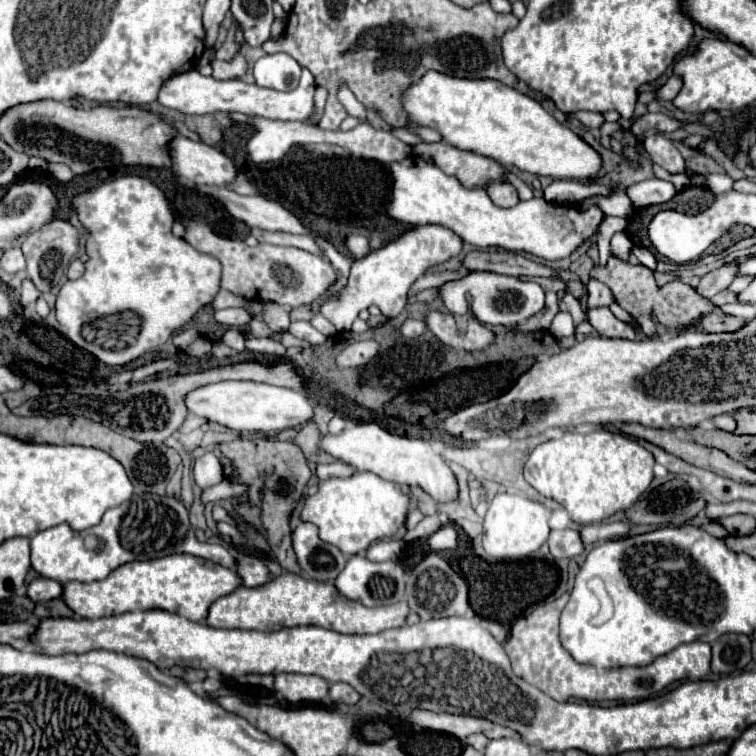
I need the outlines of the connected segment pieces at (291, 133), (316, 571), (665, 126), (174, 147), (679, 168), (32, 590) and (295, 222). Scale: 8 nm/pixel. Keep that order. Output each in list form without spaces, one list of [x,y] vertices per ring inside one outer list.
[[[250,117],[256,135],[248,141],[248,159],[254,163],[280,161],[290,147],[310,143],[330,143],[328,131],[300,121],[272,121],[264,117]]]
[[[300,521],[292,531],[292,547],[302,573],[314,581],[334,583],[334,579],[346,565],[346,557],[340,553],[340,549],[324,543],[318,537],[316,525],[308,521]]]
[[[648,113],[642,119],[632,123],[632,133],[638,137],[644,131],[676,131],[676,129],[682,129],[684,125],[686,123],[682,123],[682,121],[674,119],[674,117],[662,115],[662,113]]]
[[[180,135],[168,143],[168,155],[178,175],[194,185],[226,185],[238,175],[232,159],[222,151]]]
[[[650,133],[644,139],[644,149],[648,151],[650,159],[654,163],[658,163],[660,167],[664,167],[666,171],[684,173],[684,167],[686,167],[684,165],[684,157],[674,147],[674,143],[670,139],[666,139],[662,133]]]
[[[38,577],[34,579],[30,585],[28,585],[28,597],[34,601],[34,603],[48,603],[56,597],[62,595],[62,585],[54,579],[44,579],[44,577]]]
[[[204,187],[204,191],[208,195],[214,195],[216,199],[220,199],[234,219],[238,219],[250,227],[264,229],[264,231],[294,233],[294,235],[310,235],[312,233],[306,225],[302,225],[302,221],[296,215],[286,211],[280,203],[270,201],[262,195],[244,197],[234,191],[228,191],[224,187],[218,187],[218,189]]]

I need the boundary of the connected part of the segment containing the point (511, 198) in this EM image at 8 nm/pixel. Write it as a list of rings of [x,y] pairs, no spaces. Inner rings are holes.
[[[498,181],[498,183],[490,183],[488,185],[488,191],[490,191],[490,199],[494,201],[494,205],[498,207],[514,207],[520,199],[518,199],[518,193],[514,189],[514,185],[506,183],[506,181]]]

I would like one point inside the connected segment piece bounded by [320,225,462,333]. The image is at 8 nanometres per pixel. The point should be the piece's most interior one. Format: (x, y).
(384, 277)

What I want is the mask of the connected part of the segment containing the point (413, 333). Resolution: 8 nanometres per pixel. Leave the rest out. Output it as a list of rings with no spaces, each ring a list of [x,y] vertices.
[[[406,319],[406,321],[402,323],[400,335],[402,335],[402,337],[408,337],[408,339],[414,339],[414,337],[424,335],[424,331],[426,331],[426,323],[424,323],[424,321],[418,321],[418,319]]]

